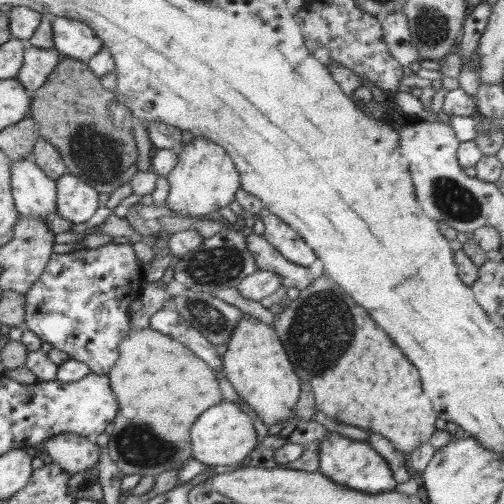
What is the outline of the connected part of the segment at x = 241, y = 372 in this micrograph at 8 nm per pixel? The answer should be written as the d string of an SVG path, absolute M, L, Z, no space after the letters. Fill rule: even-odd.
M243 313L227 343L223 372L244 403L255 410L267 427L295 416L294 408L300 396L301 380L298 378L284 346L272 324L264 324L251 314Z

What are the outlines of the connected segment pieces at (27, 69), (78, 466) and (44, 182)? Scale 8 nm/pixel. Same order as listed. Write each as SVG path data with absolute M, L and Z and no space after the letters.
M26 45L23 54L23 65L17 78L22 86L34 94L50 76L58 64L60 54L56 49L46 50L37 46Z
M72 432L51 436L44 444L52 462L72 475L96 467L101 453L93 439Z
M30 158L11 163L11 187L20 216L46 219L56 213L57 186Z

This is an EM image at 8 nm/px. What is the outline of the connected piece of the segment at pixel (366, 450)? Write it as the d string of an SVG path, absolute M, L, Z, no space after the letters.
M328 432L320 445L319 471L330 481L350 489L358 489L366 494L380 494L394 490L398 481L394 480L388 463L368 443Z

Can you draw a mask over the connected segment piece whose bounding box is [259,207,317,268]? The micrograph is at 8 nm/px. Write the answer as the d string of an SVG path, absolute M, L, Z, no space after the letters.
M262 207L259 218L264 222L263 238L278 251L280 255L287 258L289 262L297 266L310 267L317 256L310 246L294 231L294 228L286 225L282 219L270 213L268 208Z

